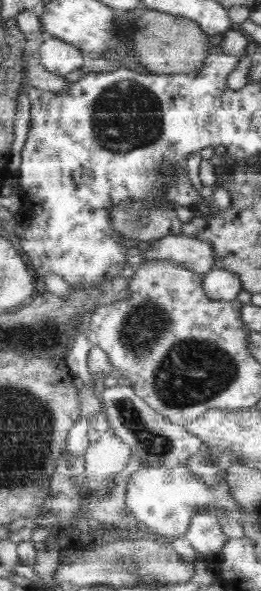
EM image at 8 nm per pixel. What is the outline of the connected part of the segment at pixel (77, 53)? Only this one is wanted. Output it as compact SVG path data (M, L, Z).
M50 36L50 38L40 46L40 57L42 66L50 73L65 77L71 72L78 72L86 60L84 53L72 44Z

